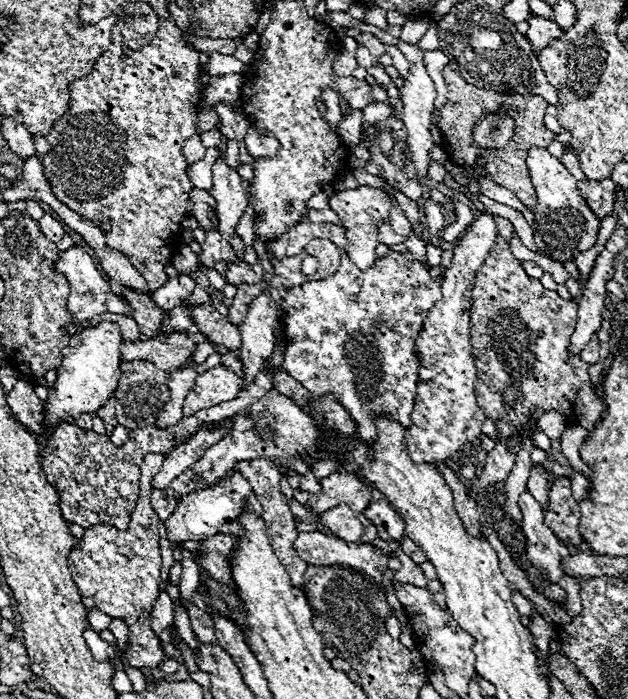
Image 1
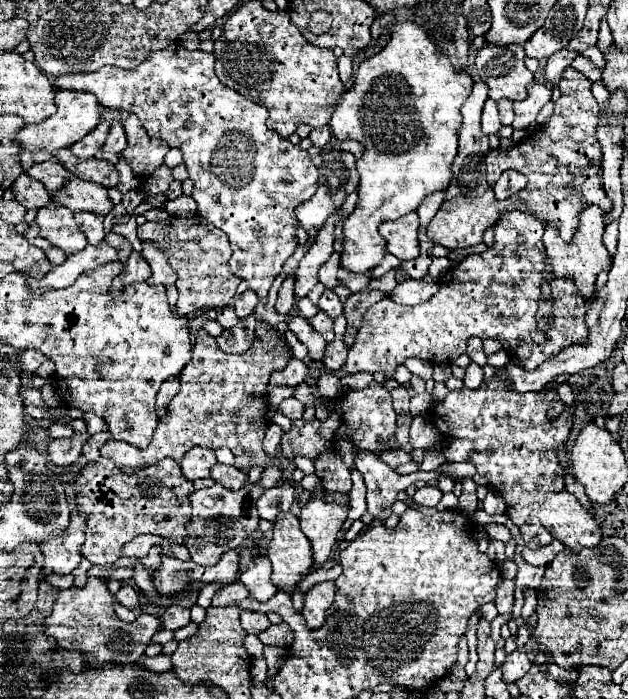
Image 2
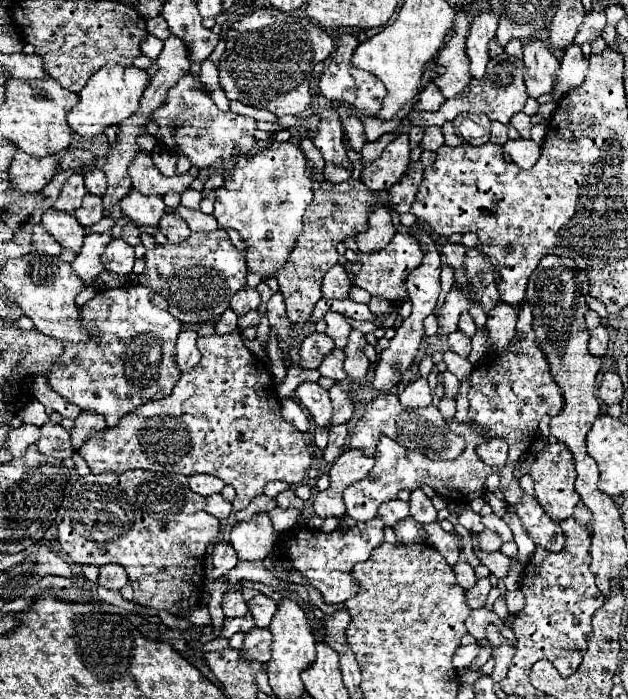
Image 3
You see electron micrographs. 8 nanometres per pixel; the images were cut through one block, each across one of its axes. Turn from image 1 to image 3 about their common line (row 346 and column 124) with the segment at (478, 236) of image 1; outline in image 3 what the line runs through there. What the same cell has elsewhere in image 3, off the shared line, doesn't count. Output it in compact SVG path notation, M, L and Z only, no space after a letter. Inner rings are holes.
M238 332L232 334L212 334L198 338L198 350L202 360L194 370L188 370L176 382L170 398L154 400L128 412L118 426L106 428L94 434L78 454L86 460L92 474L102 472L126 472L134 468L148 468L154 472L170 474L212 474L236 490L234 512L244 510L258 494L262 494L266 482L282 480L288 484L298 484L306 478L310 468L310 454L304 442L304 434L292 424L284 422L280 416L280 402L276 396L274 378L270 378L270 368L256 358L242 342Z

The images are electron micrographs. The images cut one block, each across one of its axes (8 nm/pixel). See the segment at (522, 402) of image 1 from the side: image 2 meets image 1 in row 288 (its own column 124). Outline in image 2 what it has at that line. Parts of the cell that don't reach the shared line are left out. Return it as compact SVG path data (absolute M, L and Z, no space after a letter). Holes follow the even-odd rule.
M110 458L88 462L76 476L76 504L86 516L82 556L92 564L112 564L122 556L124 544L140 534L156 534L184 546L186 522L190 522L188 496L192 492L192 482L182 476L180 464L170 458L136 470L132 476L120 472Z

